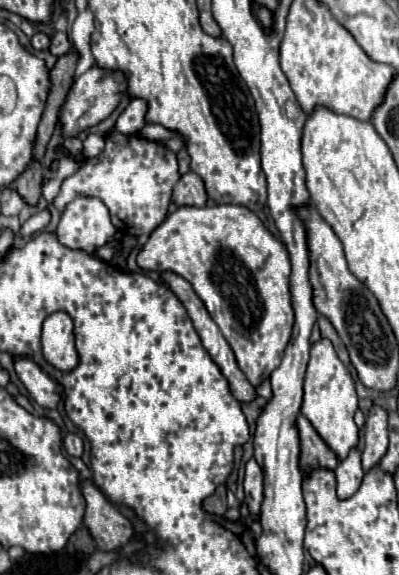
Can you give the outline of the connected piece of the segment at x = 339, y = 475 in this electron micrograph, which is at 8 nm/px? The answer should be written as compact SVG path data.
M352 448L348 452L348 456L344 460L340 460L340 464L334 472L336 472L336 480L338 480L338 496L342 496L342 498L352 496L360 488L360 482L364 476L360 450Z

